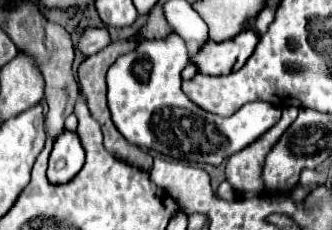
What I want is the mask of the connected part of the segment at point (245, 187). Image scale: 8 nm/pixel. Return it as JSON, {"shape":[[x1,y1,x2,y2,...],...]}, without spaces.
{"shape":[[286,106,282,110,282,118,276,124,276,128,268,130,260,140,256,140,256,144,228,158,226,180,240,194,240,198,254,198,258,194,264,194,264,184,262,184,264,158,274,148,276,140,280,140,280,136,286,132,286,128,296,120,296,116,298,108]]}

